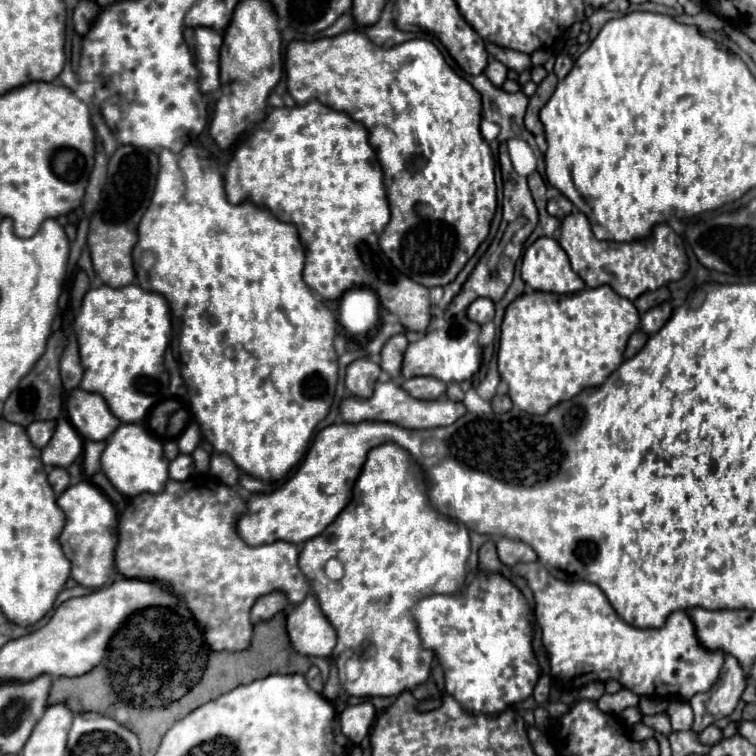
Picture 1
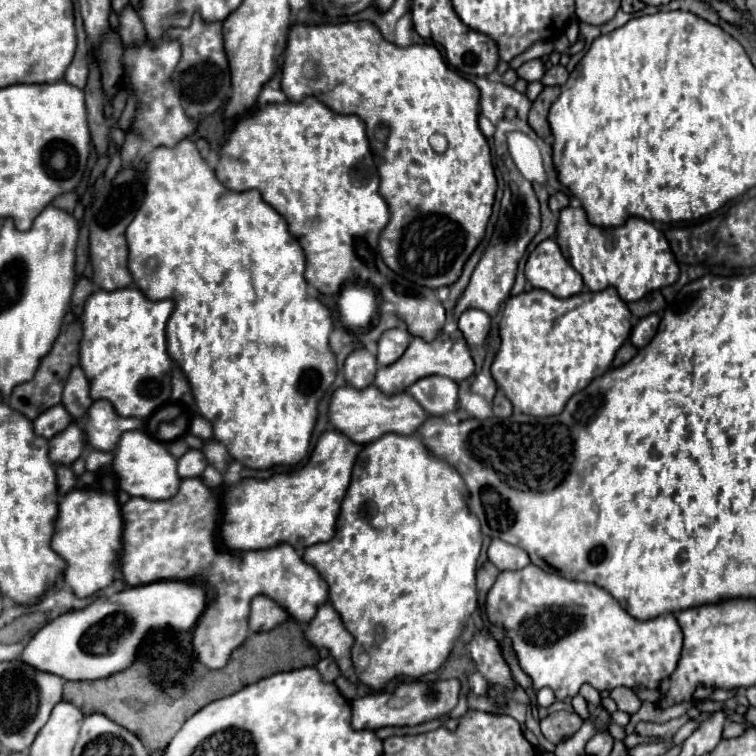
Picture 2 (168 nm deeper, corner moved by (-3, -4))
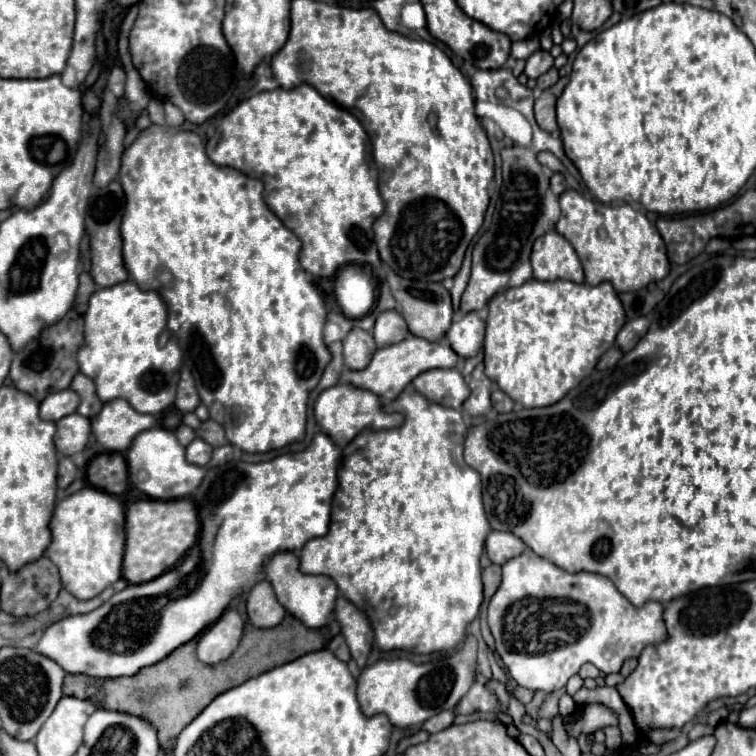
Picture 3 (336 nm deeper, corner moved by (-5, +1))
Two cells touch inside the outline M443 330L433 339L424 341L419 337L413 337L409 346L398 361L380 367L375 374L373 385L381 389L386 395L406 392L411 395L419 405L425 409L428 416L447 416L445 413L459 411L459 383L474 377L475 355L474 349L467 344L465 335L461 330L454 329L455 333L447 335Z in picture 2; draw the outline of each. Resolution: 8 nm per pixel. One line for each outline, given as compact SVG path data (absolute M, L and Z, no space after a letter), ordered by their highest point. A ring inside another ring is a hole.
M454 329L455 333L447 335L447 330L443 330L433 339L433 341L424 341L419 337L413 337L409 342L409 346L398 361L388 365L387 367L380 367L375 374L375 381L373 385L381 389L386 395L393 395L401 392L406 392L409 386L413 385L417 380L423 377L430 377L430 375L440 375L440 377L447 377L458 384L464 380L469 380L474 377L475 372L475 355L474 349L467 344L465 335L461 330Z
M430 375L409 386L406 393L411 395L425 409L428 416L447 416L445 413L459 411L459 385L452 379Z

